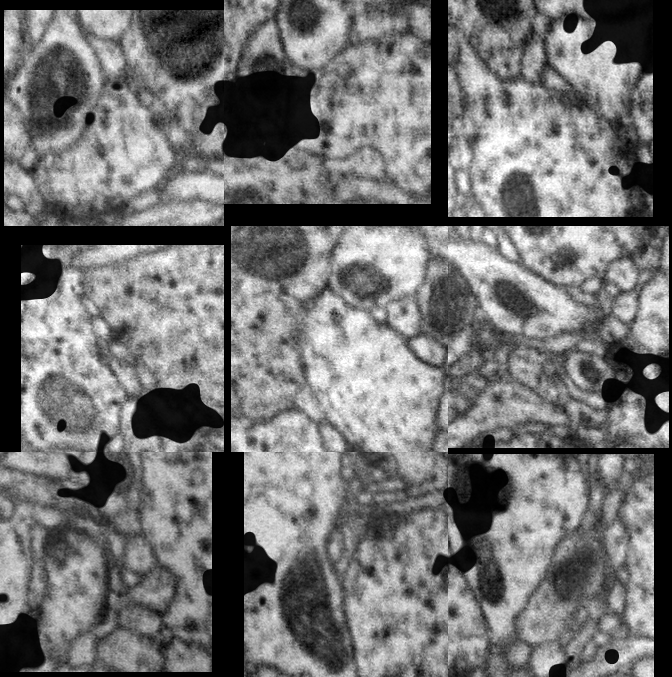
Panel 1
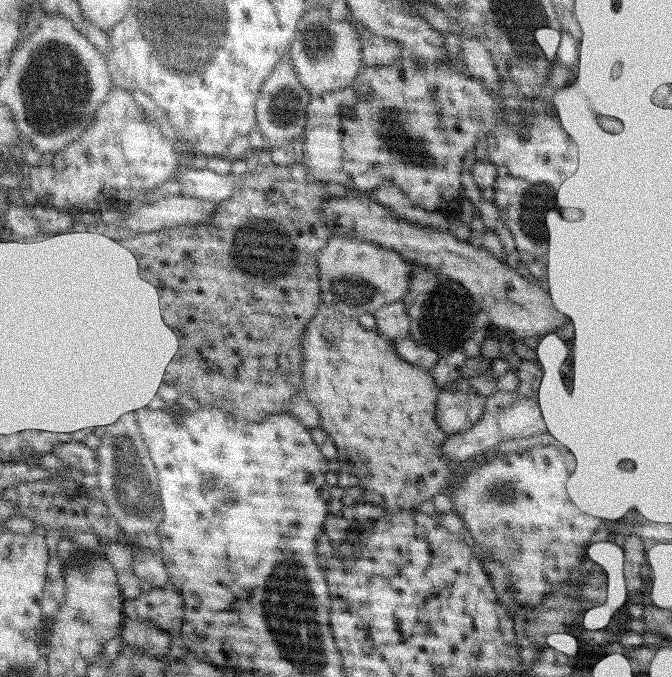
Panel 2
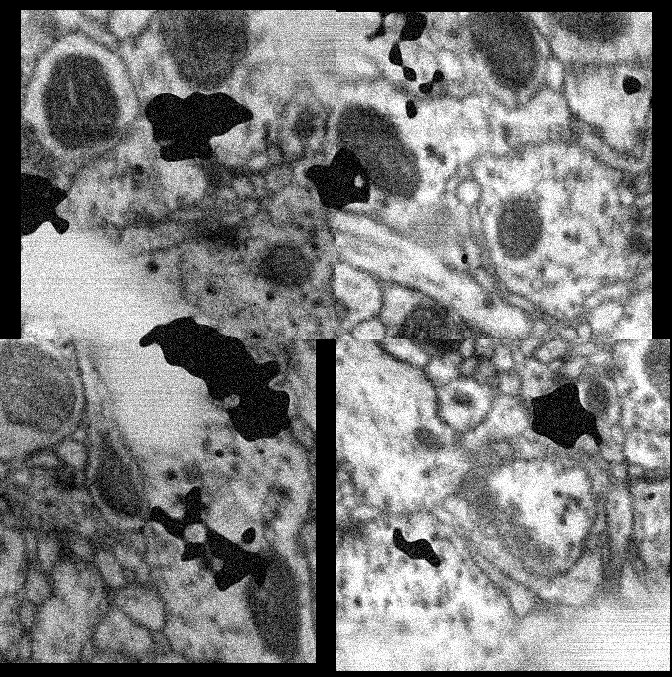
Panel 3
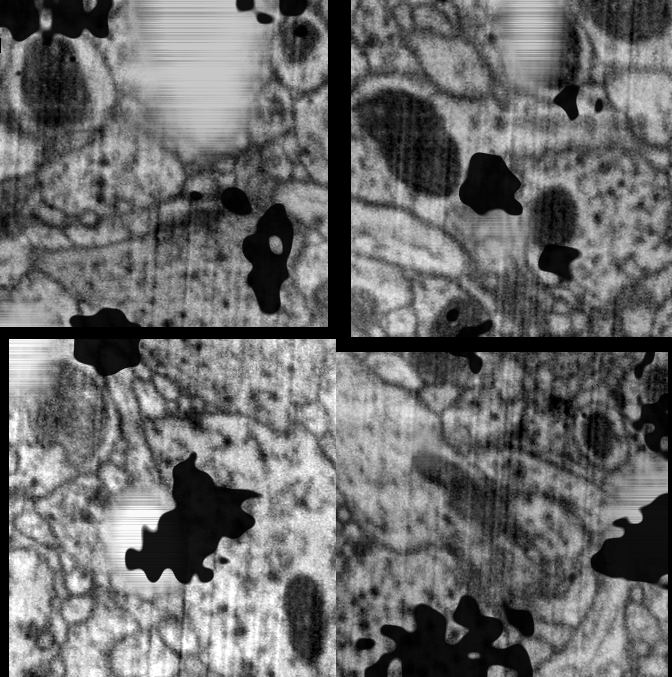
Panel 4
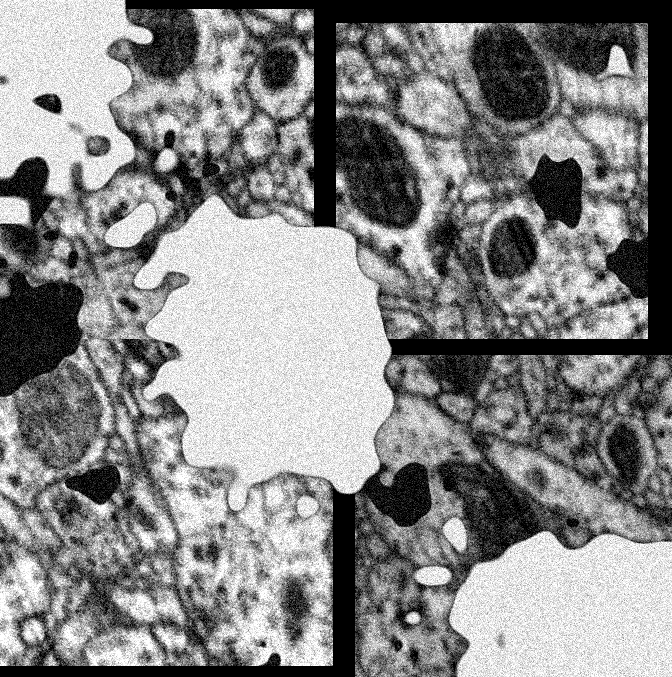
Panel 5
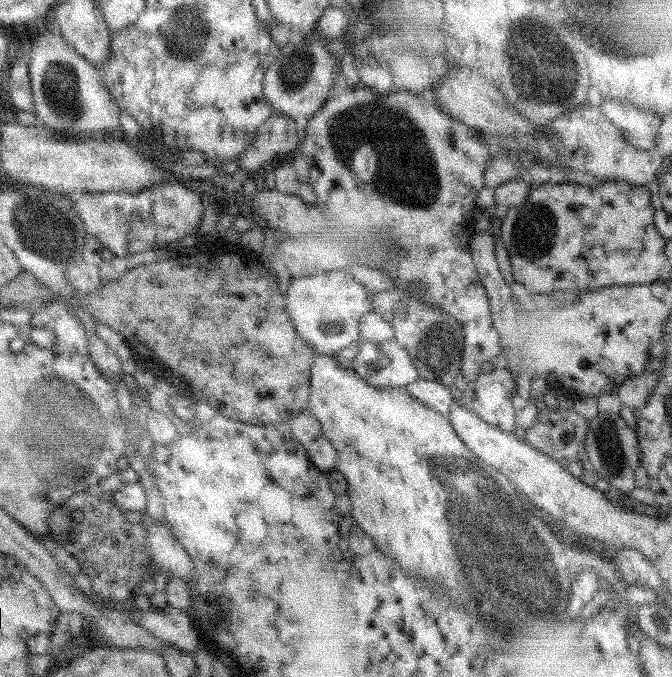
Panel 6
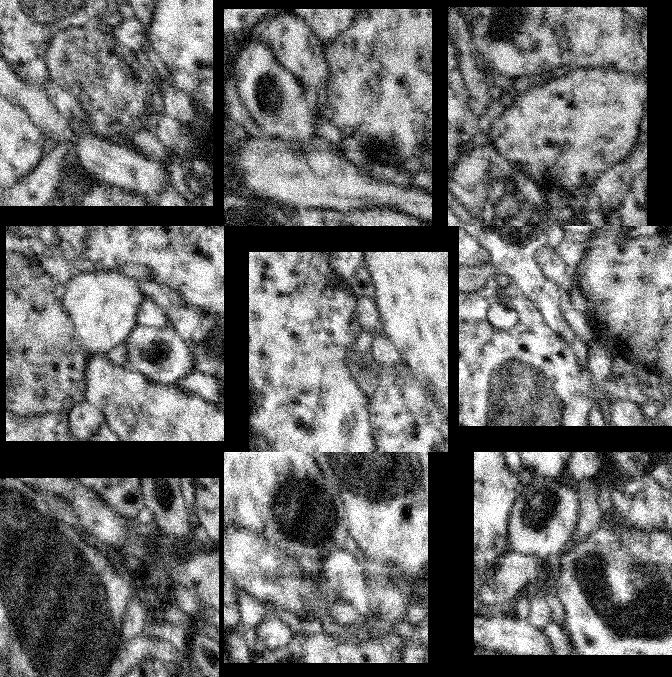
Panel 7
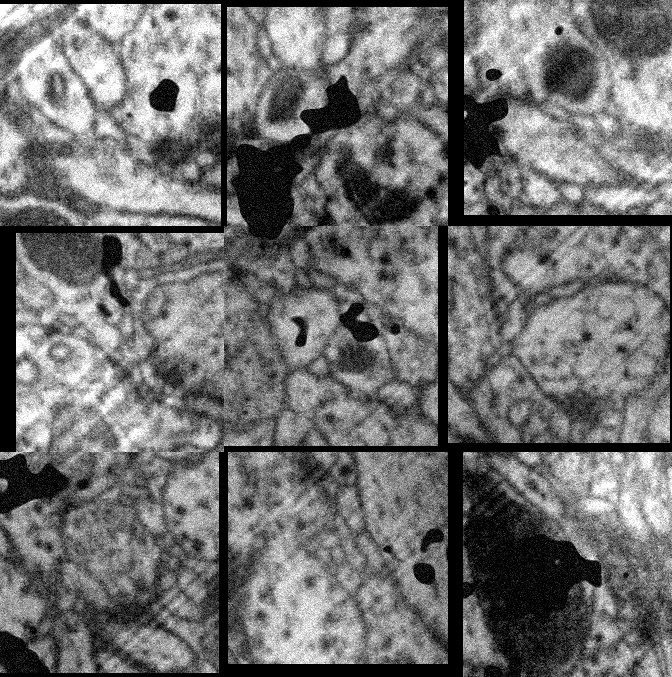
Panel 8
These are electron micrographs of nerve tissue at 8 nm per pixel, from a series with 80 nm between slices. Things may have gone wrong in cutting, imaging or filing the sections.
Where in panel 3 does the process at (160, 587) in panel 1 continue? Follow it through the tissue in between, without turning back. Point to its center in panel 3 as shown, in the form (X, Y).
(139, 600)

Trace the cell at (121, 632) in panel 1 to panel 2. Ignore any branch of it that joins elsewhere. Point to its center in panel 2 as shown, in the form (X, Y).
(133, 667)

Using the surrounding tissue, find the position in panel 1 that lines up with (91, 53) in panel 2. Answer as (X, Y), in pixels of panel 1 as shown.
(95, 62)

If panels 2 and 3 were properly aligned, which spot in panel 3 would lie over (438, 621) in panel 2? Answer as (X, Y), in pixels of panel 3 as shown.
(435, 614)

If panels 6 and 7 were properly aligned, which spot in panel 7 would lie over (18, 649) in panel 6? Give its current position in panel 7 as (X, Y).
(6, 178)

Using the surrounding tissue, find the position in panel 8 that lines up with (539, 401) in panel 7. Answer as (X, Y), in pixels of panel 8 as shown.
(96, 434)

